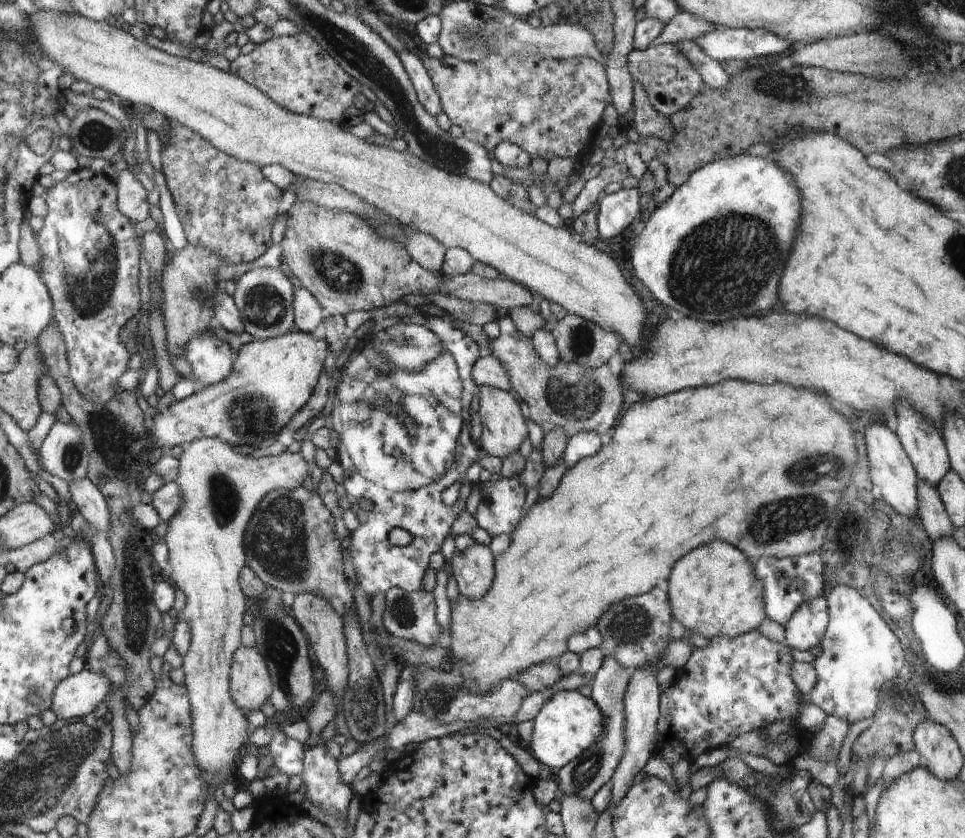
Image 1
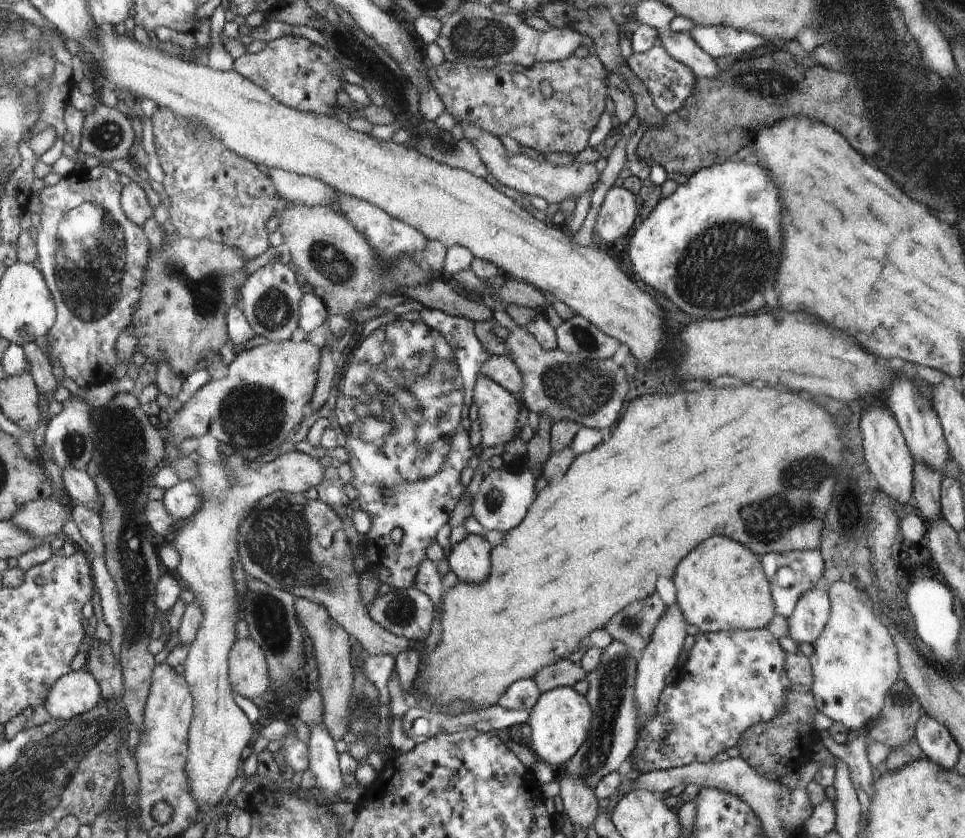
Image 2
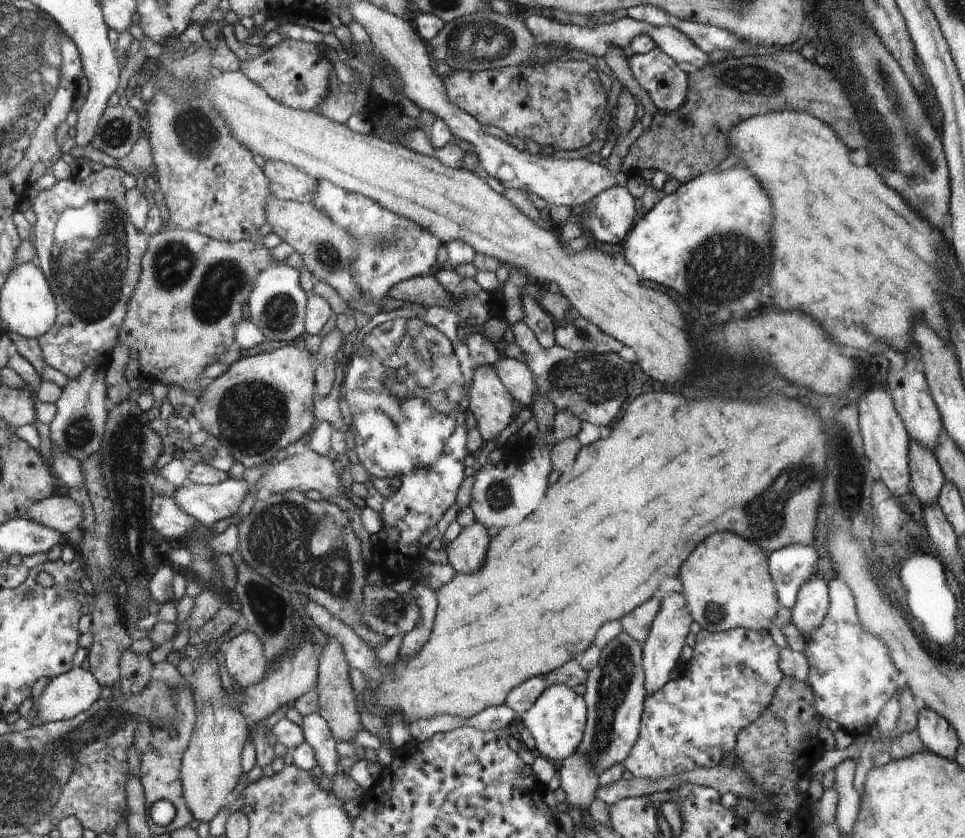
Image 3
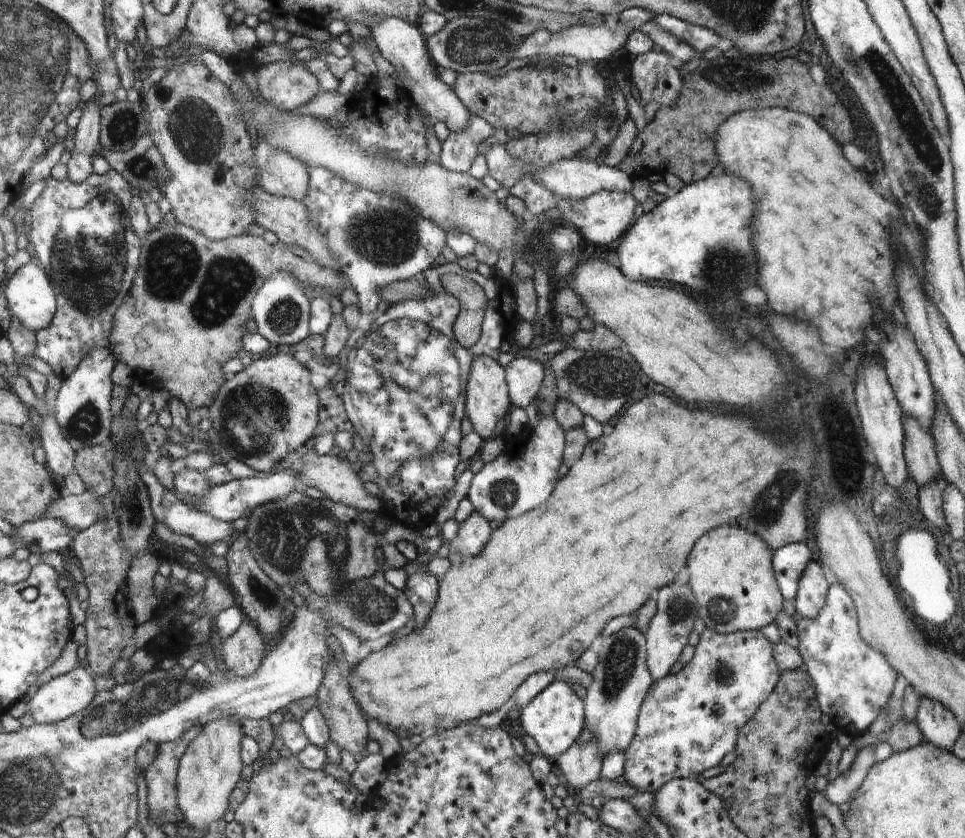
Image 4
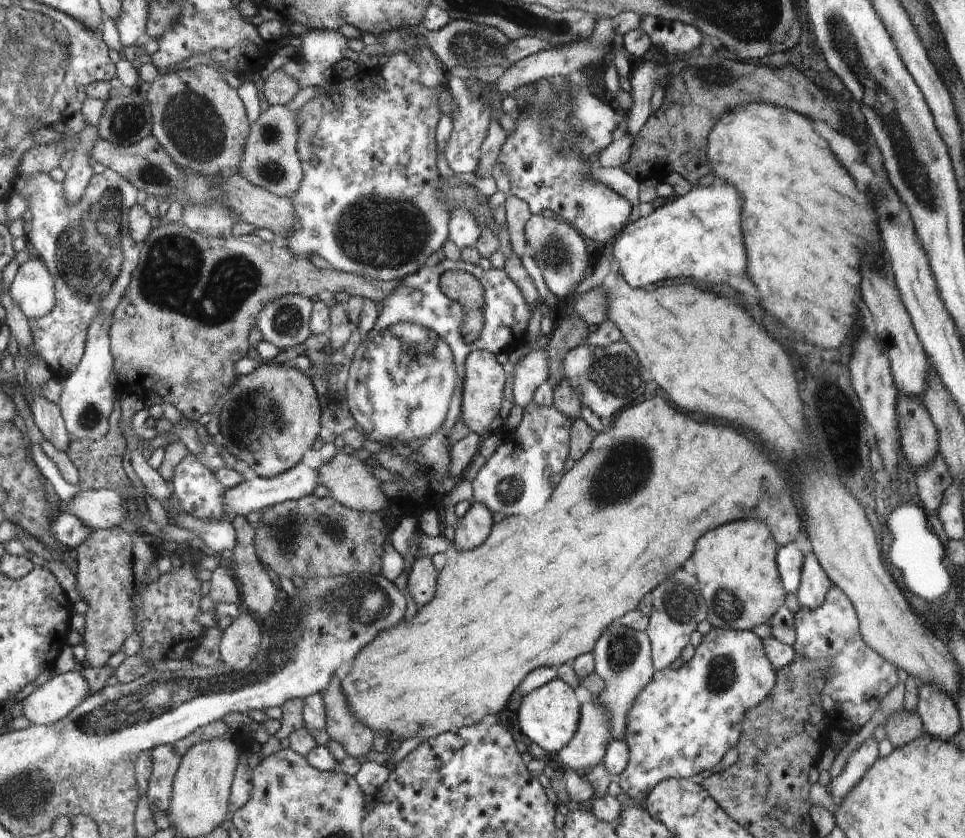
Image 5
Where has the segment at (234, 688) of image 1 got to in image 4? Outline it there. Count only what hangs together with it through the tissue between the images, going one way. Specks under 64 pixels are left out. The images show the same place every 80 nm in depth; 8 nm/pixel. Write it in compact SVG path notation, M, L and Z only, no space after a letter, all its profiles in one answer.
M244 619L240 627L224 640L220 653L223 668L231 676L248 678L258 672L264 658L264 642L260 632Z

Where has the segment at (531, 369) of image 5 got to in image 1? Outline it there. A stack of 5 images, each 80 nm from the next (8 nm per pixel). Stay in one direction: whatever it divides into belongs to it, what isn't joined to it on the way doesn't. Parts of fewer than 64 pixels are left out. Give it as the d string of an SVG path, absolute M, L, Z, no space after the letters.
M486 352L477 359L472 376L478 386L498 387L500 390L512 389L511 378L509 372L504 370L503 362Z

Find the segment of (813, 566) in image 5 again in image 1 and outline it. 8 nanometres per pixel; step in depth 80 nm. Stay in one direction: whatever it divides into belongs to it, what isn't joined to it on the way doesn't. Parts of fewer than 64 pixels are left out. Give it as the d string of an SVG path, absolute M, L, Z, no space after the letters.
M819 594L811 601L805 602L796 609L794 616L785 624L785 639L783 643L787 647L794 647L798 650L809 650L816 644L820 644L829 621L829 604L826 595Z

